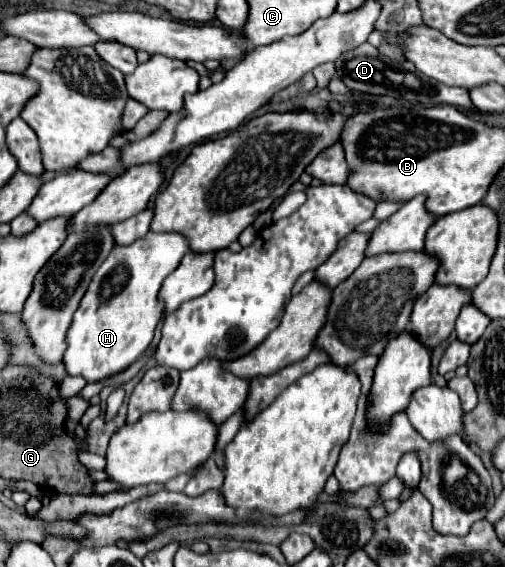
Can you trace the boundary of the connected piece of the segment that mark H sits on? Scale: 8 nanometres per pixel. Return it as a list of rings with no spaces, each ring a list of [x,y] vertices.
[[[151,231],[131,245],[115,245],[93,275],[67,331],[67,349],[63,355],[67,375],[97,383],[125,371],[139,359],[151,345],[155,327],[161,319],[161,301],[157,299],[157,293],[165,277],[181,263],[187,249],[183,235]]]

